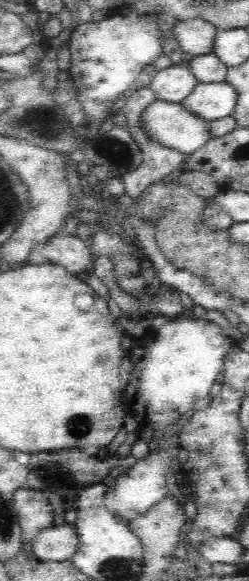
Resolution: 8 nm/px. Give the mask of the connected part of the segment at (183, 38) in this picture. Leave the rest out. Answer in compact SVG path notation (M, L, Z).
M199 16L179 20L173 29L174 38L178 42L176 48L195 57L212 53L217 30L215 25Z

